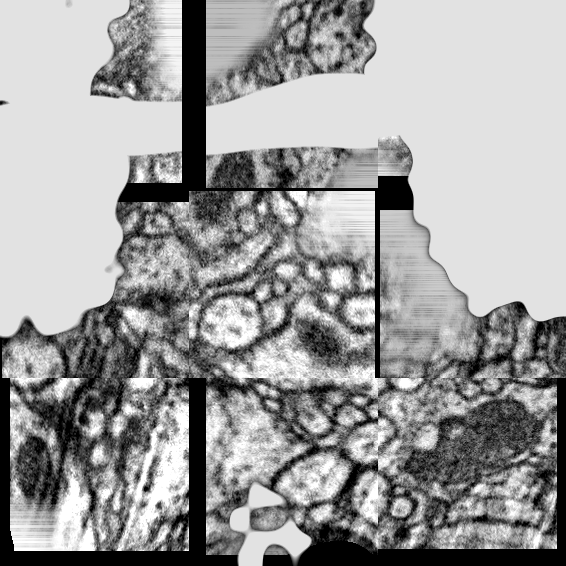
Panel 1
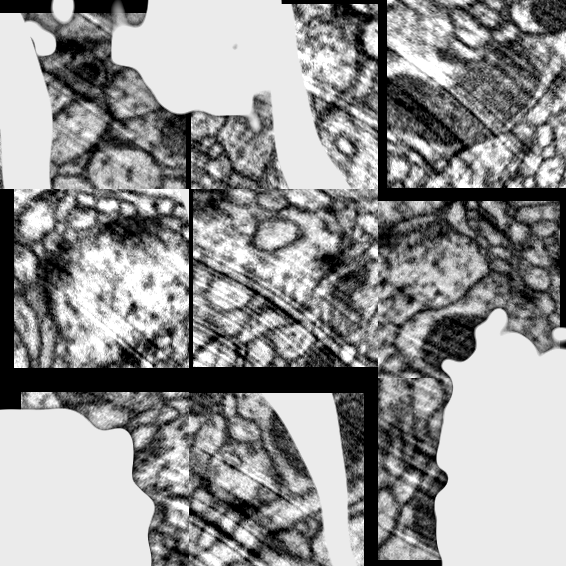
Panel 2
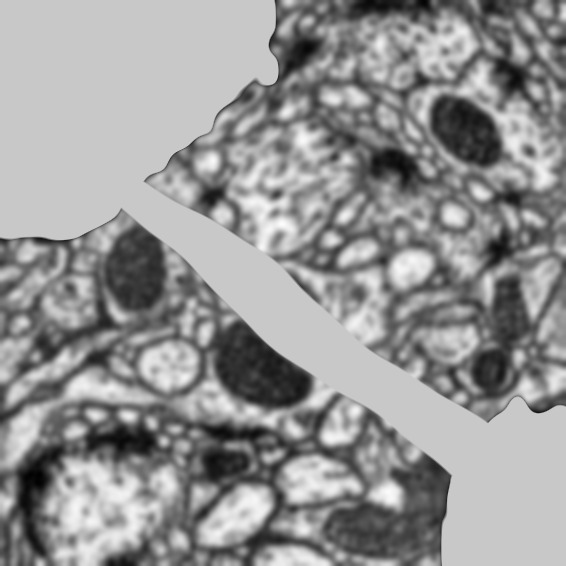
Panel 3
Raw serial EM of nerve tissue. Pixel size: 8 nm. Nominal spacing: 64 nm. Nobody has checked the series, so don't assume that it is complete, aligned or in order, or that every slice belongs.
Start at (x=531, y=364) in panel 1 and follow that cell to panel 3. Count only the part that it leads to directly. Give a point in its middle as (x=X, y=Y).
(x=453, y=346)

